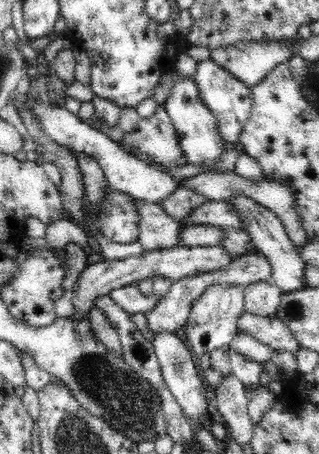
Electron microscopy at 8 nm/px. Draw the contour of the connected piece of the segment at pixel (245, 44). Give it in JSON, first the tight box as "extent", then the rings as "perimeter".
{"extent":[210,38,301,89],"perimeter":[[[295,38],[295,40],[270,40],[270,41],[239,41],[234,45],[228,47],[219,47],[212,50],[210,58],[215,63],[225,68],[235,79],[241,80],[249,89],[259,84],[261,80],[273,68],[283,62],[287,62],[289,58],[297,55],[297,51],[292,48],[292,44],[301,38]]]}

